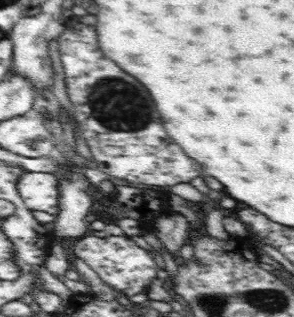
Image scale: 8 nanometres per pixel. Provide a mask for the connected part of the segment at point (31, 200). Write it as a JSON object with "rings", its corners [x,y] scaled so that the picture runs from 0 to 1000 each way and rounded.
{"rings":[[[82,543],[54,574],[54,593],[92,659],[197,675],[204,599],[184,546]]]}

